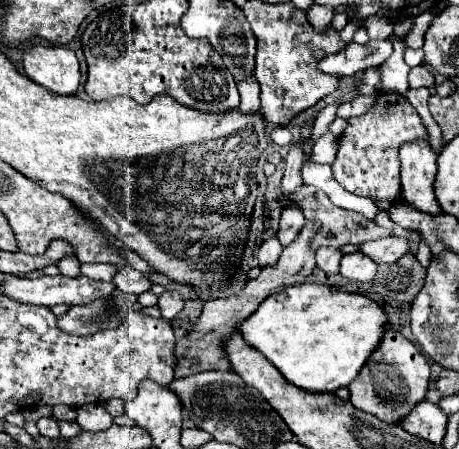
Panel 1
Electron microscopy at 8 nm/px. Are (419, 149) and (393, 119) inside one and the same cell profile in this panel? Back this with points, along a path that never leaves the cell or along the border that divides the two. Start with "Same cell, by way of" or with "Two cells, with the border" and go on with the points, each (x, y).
Two cells, with the border (402, 194), (402, 183), (399, 163), (400, 146), (402, 146), (402, 144), (405, 144), (407, 141), (417, 139), (428, 139)

